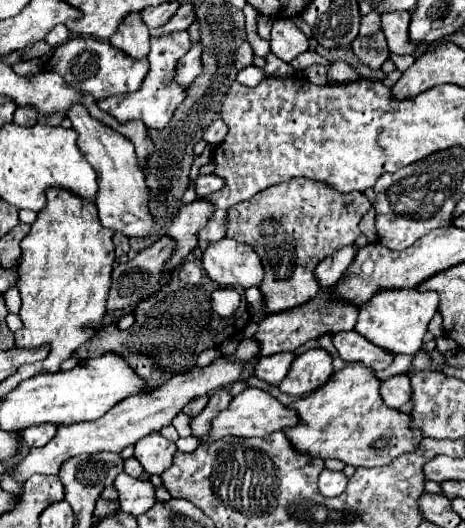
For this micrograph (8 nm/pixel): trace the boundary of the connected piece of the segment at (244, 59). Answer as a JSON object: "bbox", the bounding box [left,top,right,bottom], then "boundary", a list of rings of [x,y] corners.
{"bbox":[234,41,254,71],"boundary":[[[244,41],[244,43],[242,43],[242,47],[240,47],[240,49],[238,49],[238,53],[236,53],[236,61],[234,61],[236,71],[240,71],[240,69],[248,67],[248,65],[252,63],[252,57],[254,57],[252,47],[250,47],[250,43],[248,43],[248,41]]]}

